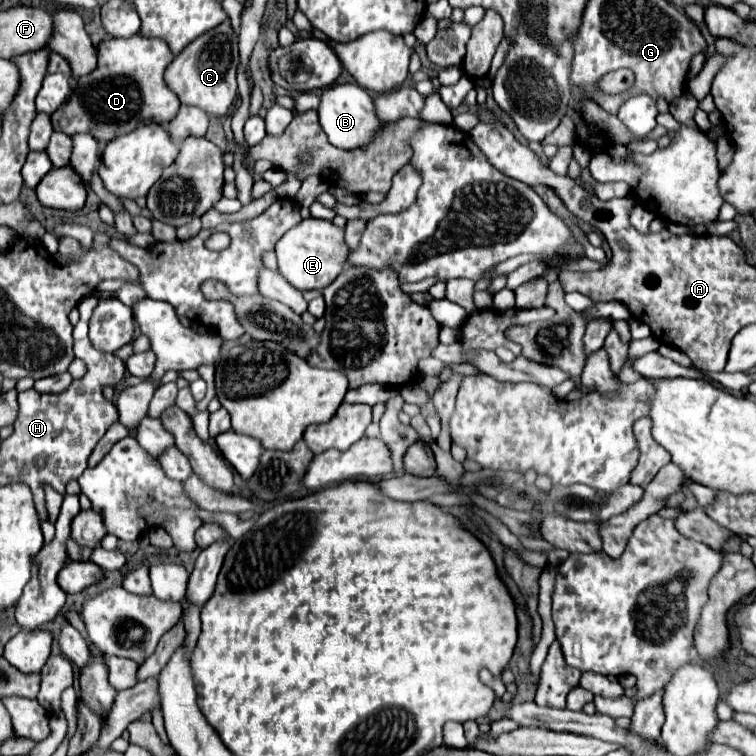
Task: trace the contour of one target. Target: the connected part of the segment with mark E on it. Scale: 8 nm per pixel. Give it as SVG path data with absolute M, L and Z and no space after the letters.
M312 217L294 225L276 243L278 271L292 287L300 291L328 287L340 275L348 253L350 251L344 243L344 231L338 229L332 221L322 221L322 219L312 219Z

